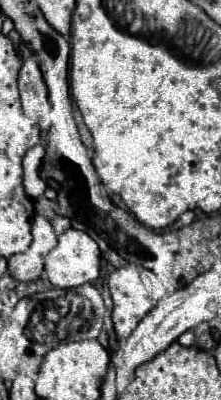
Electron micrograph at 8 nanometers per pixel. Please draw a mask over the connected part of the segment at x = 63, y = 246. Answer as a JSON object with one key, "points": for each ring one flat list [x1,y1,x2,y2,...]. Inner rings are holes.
{"points":[[68,228,44,258,44,276,52,286,76,288,98,278,100,250,92,236]]}

